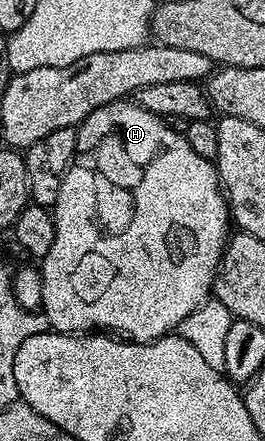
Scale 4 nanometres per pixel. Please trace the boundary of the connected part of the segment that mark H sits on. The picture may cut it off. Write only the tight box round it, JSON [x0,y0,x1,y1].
[39,99,231,345]

